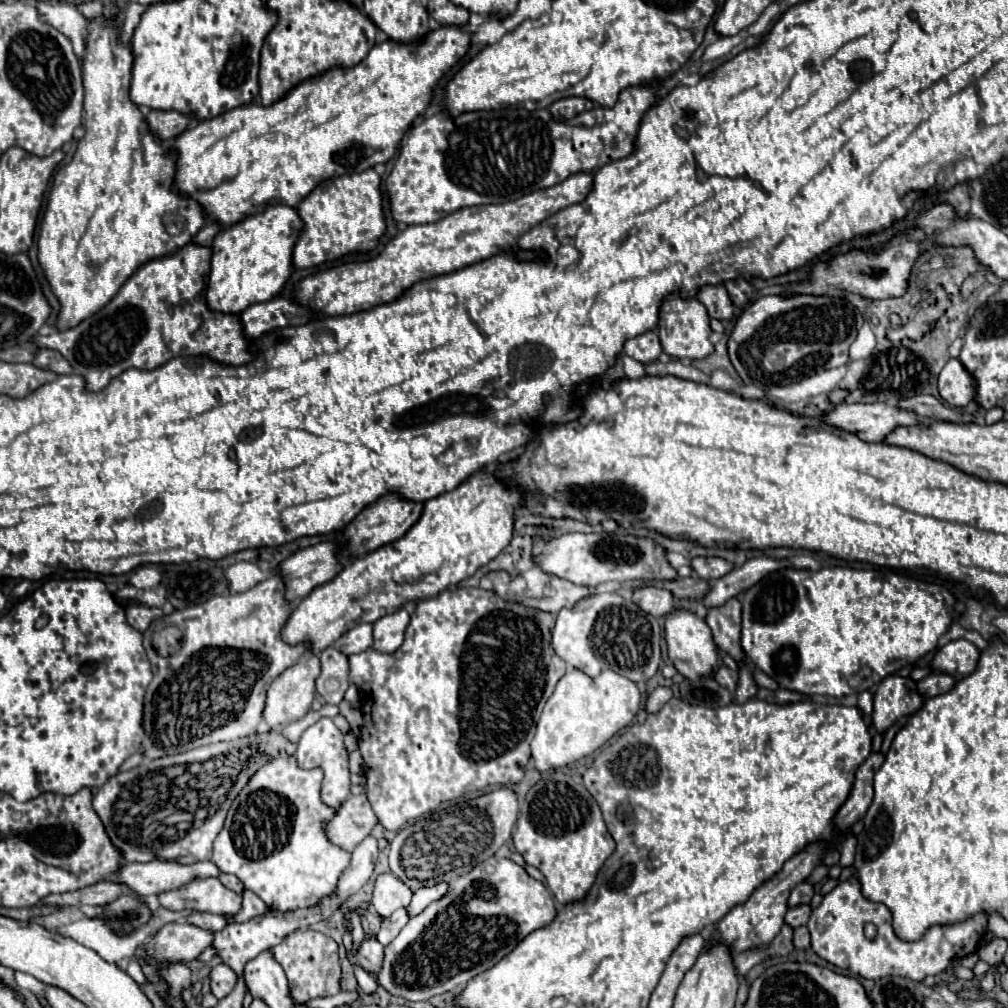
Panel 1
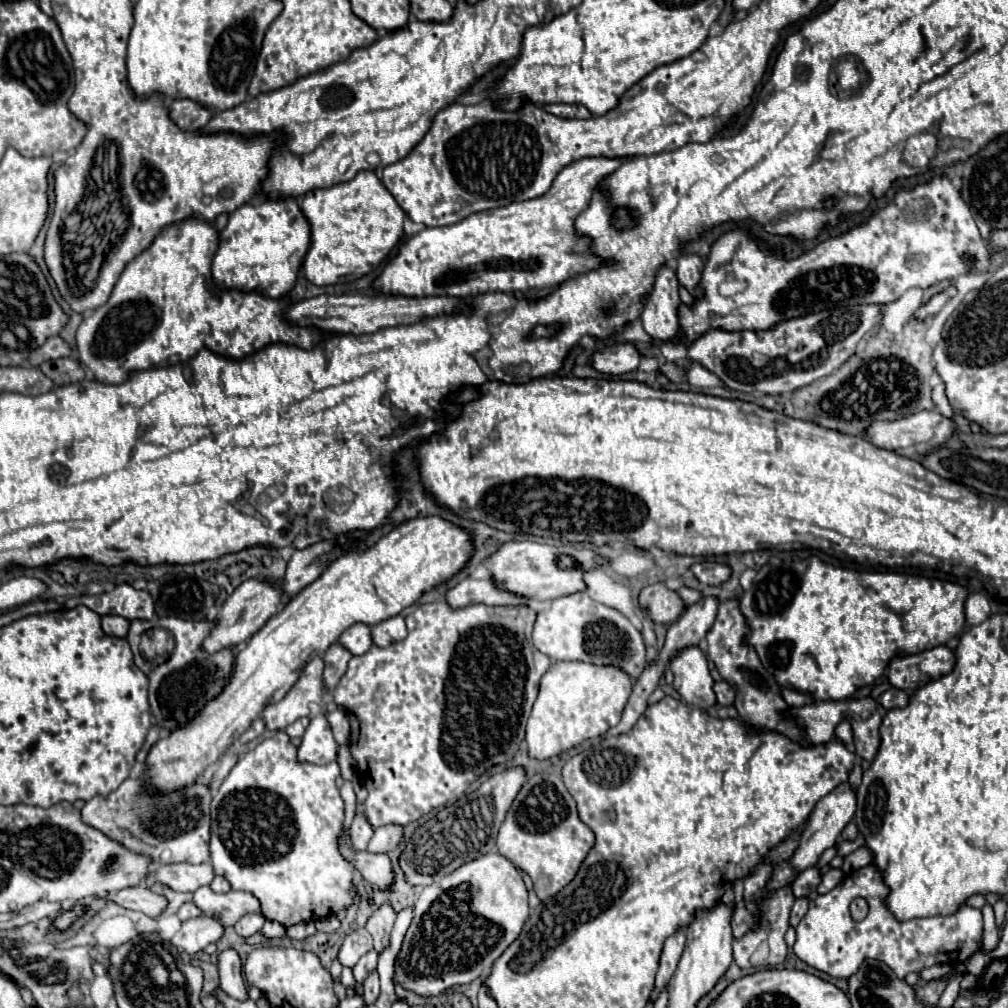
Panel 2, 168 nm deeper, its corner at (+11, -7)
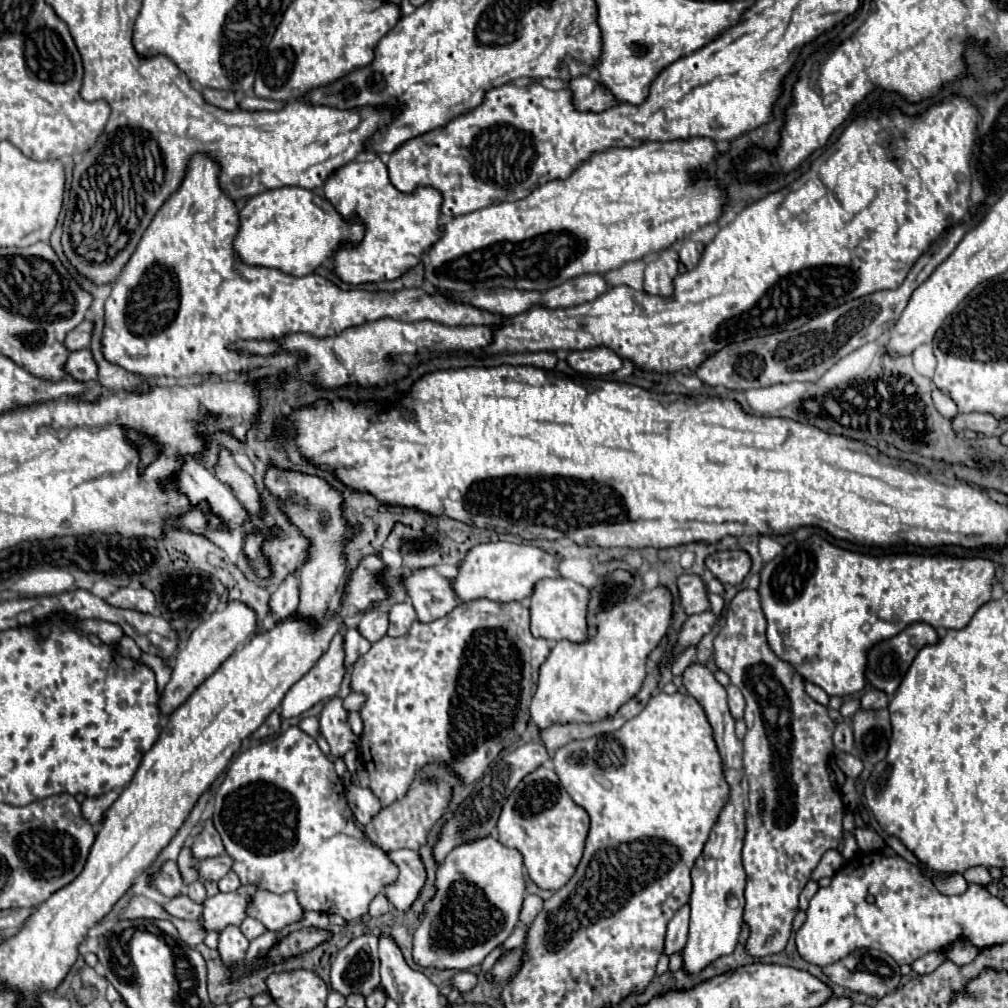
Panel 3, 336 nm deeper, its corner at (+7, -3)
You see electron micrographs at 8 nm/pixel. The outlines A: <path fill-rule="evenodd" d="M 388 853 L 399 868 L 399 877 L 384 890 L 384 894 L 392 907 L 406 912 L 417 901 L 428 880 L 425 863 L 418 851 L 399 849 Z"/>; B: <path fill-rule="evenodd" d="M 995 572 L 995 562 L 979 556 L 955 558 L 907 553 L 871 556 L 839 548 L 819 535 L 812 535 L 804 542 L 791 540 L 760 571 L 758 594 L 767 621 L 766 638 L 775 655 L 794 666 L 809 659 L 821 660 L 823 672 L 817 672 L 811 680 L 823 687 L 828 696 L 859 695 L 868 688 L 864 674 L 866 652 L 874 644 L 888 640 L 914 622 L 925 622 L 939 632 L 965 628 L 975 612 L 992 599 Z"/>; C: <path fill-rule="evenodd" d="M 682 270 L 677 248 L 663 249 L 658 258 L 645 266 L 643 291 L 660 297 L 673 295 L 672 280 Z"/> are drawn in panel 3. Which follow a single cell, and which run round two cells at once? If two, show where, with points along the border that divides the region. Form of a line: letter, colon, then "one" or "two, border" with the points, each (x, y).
A: one
B: one
C: one

